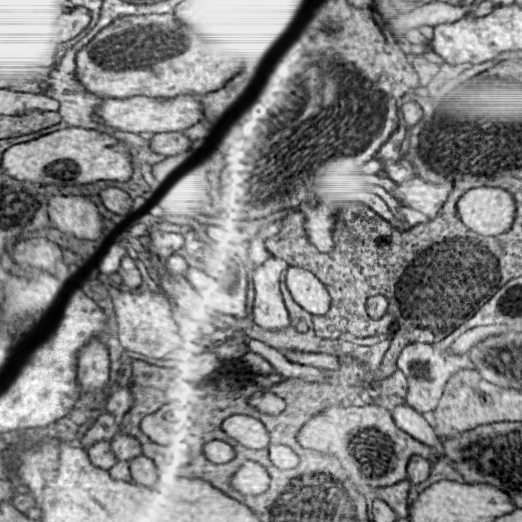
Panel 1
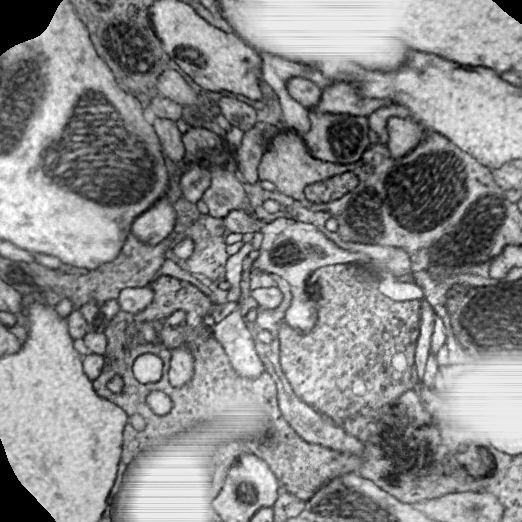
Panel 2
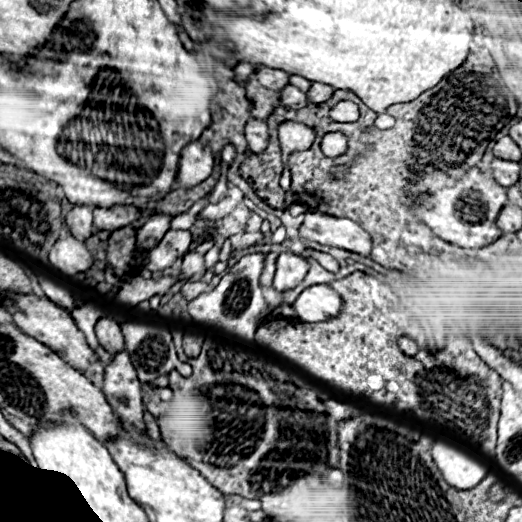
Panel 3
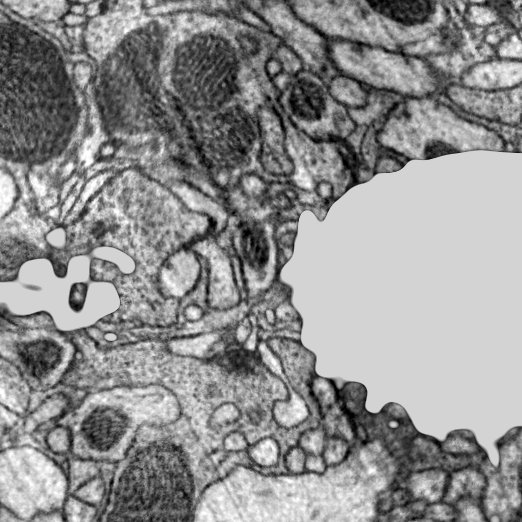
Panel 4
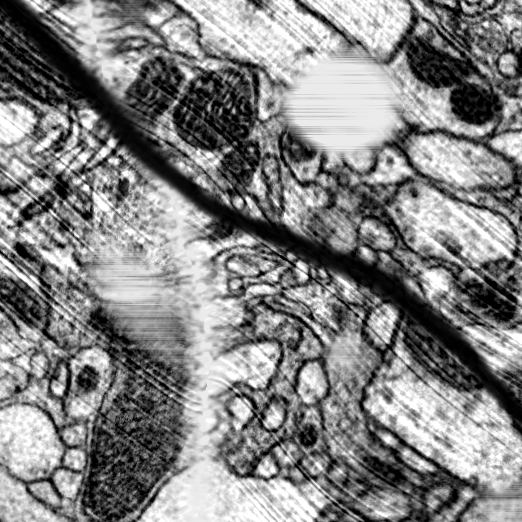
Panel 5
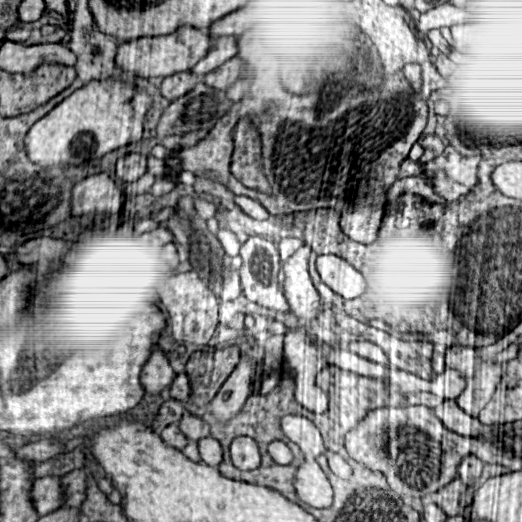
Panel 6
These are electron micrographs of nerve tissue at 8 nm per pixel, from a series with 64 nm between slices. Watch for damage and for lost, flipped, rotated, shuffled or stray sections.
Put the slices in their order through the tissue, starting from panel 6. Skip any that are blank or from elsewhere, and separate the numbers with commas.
6, 1, 4, 3, 2, 5

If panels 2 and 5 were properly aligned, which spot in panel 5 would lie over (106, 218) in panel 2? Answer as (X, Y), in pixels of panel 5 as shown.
(403, 368)

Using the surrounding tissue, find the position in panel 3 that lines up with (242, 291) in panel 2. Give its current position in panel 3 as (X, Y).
(274, 247)

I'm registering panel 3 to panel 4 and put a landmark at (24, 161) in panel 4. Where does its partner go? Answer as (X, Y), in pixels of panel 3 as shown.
(412, 456)

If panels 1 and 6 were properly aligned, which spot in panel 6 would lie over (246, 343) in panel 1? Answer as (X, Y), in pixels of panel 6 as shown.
(278, 327)

